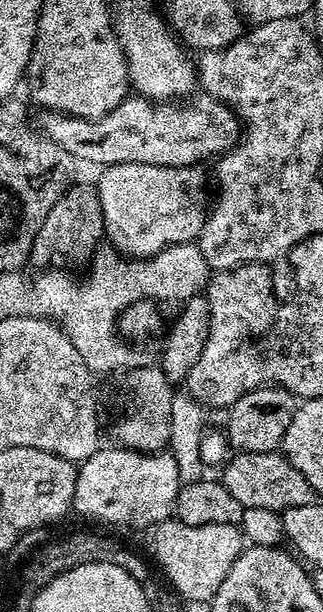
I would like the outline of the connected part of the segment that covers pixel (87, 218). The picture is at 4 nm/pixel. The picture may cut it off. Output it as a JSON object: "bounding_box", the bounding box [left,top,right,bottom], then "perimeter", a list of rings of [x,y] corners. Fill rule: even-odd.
{"bounding_box":[30,185,104,268],"perimeter":[[[91,185],[64,189],[53,208],[49,208],[49,216],[45,216],[41,232],[37,232],[37,240],[31,249],[30,265],[47,268],[51,266],[50,262],[90,263],[100,249],[99,241],[102,243],[104,238],[103,217],[96,187]]]}

